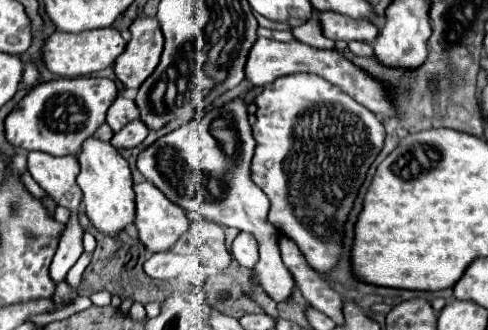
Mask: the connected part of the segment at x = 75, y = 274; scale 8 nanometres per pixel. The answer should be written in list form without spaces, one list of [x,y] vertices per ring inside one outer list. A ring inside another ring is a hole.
[[[83,253],[81,257],[79,257],[79,261],[69,269],[69,273],[67,273],[67,283],[69,285],[73,285],[73,287],[77,287],[79,285],[79,281],[81,281],[81,275],[83,275],[83,271],[85,271],[85,267],[89,265],[89,261],[91,261],[91,253]]]

